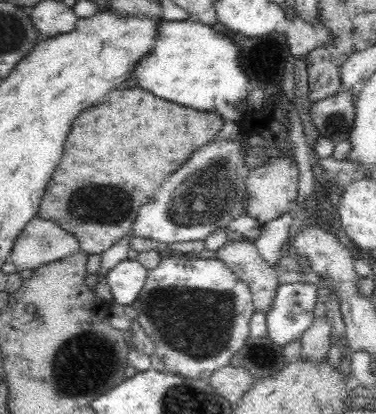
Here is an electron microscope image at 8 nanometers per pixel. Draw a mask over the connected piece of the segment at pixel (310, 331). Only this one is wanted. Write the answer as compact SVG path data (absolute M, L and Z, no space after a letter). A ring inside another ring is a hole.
M326 316L317 317L312 325L305 331L301 341L302 357L321 361L325 359L330 348L331 330L333 323Z

